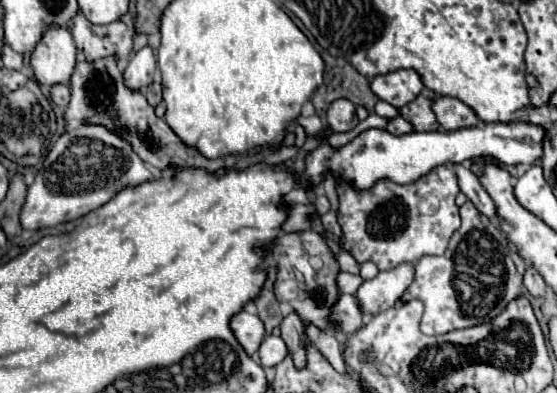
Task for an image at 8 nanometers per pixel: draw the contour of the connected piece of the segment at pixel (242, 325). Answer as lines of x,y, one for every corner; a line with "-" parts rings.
247,311
237,313
231,319
231,329
235,333
235,337
239,339
239,343
243,345
243,349
253,355
257,353
263,337
265,337
265,325
257,315
251,315

